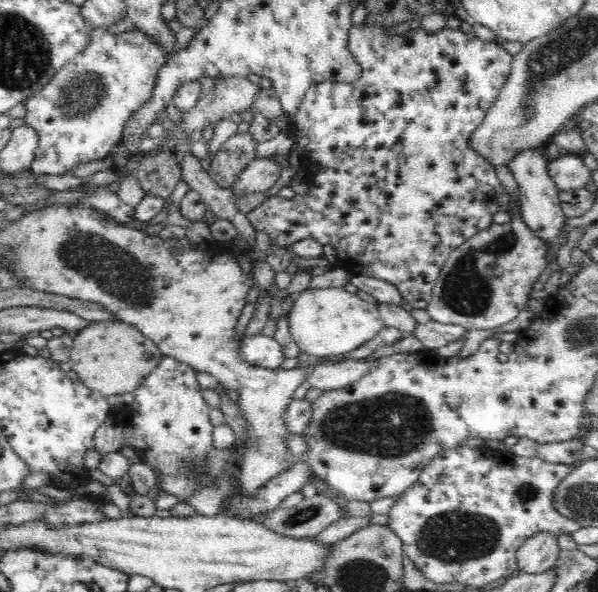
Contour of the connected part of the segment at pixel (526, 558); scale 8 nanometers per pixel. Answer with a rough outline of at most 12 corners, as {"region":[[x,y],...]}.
{"region":[[540,530],[518,549],[518,569],[542,573],[555,567],[557,537]]}

